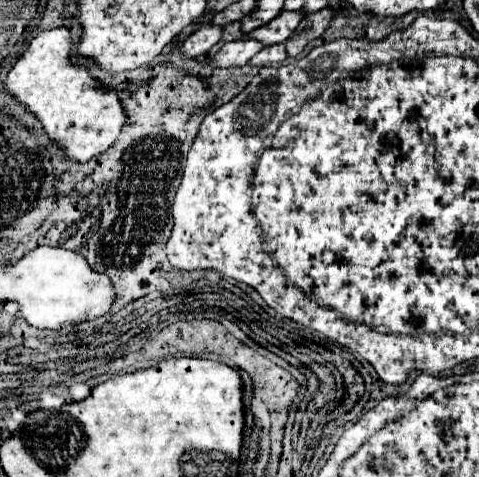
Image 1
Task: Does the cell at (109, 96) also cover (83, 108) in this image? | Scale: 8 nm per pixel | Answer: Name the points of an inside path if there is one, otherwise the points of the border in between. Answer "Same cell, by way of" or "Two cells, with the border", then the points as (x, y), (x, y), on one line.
Same cell, by way of (96, 104)

